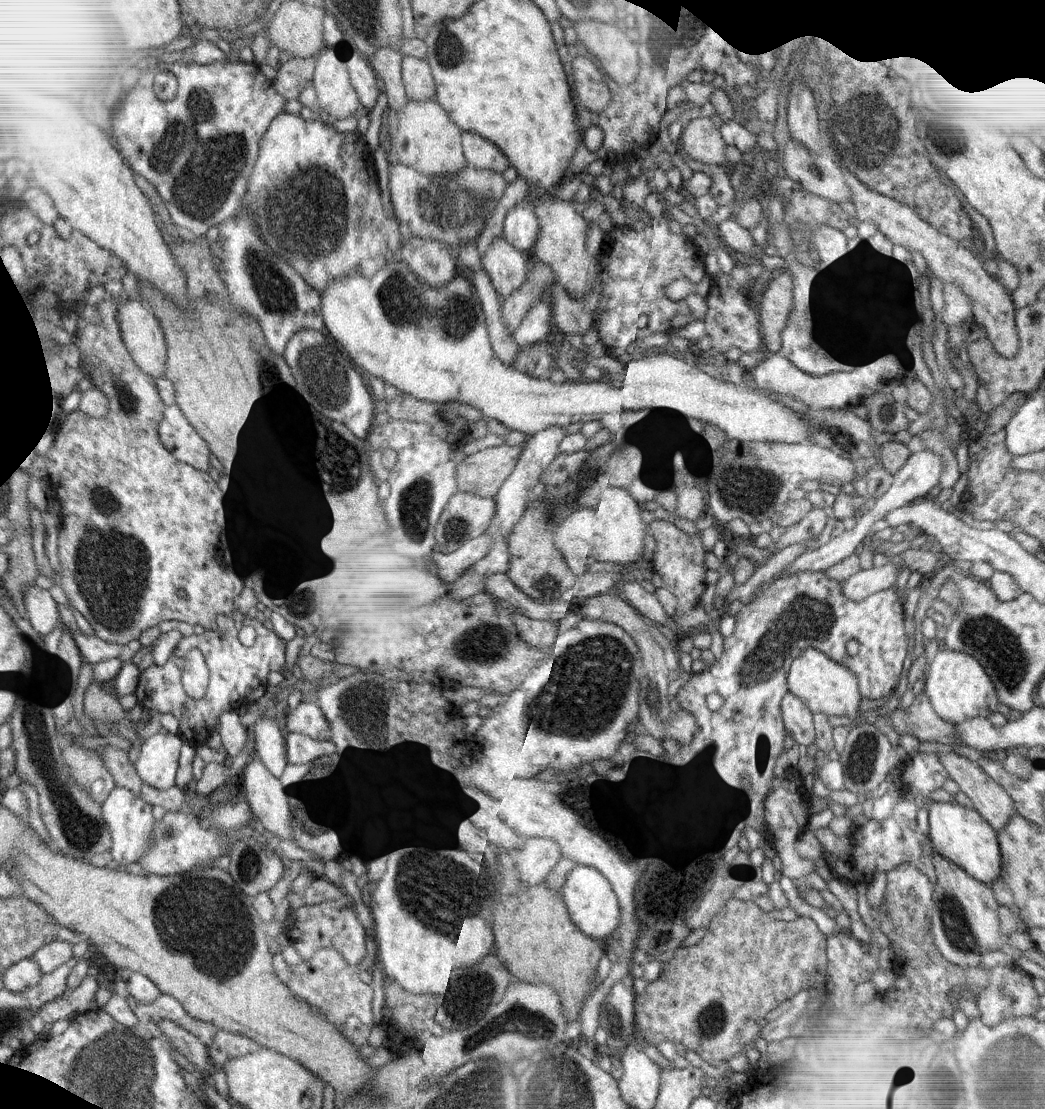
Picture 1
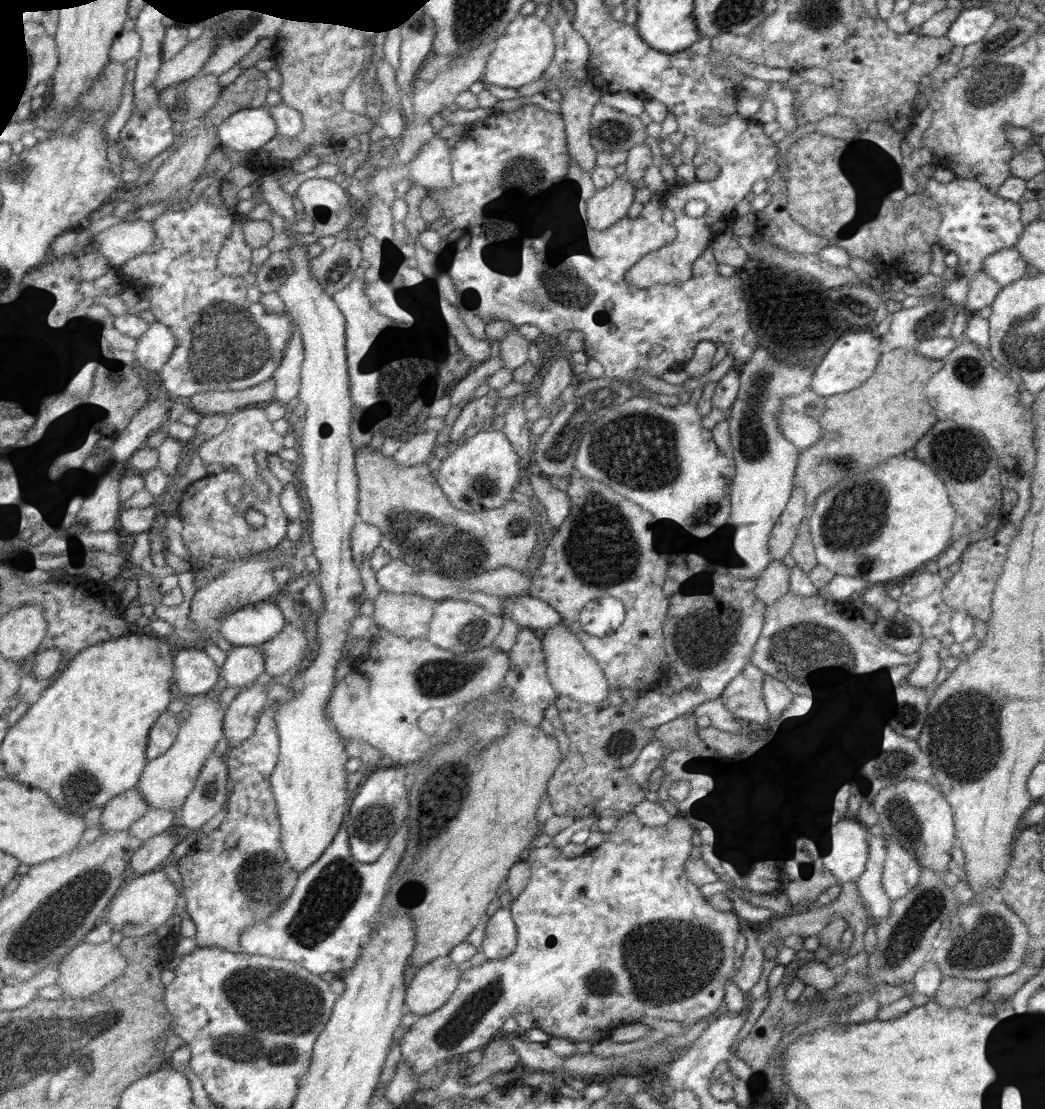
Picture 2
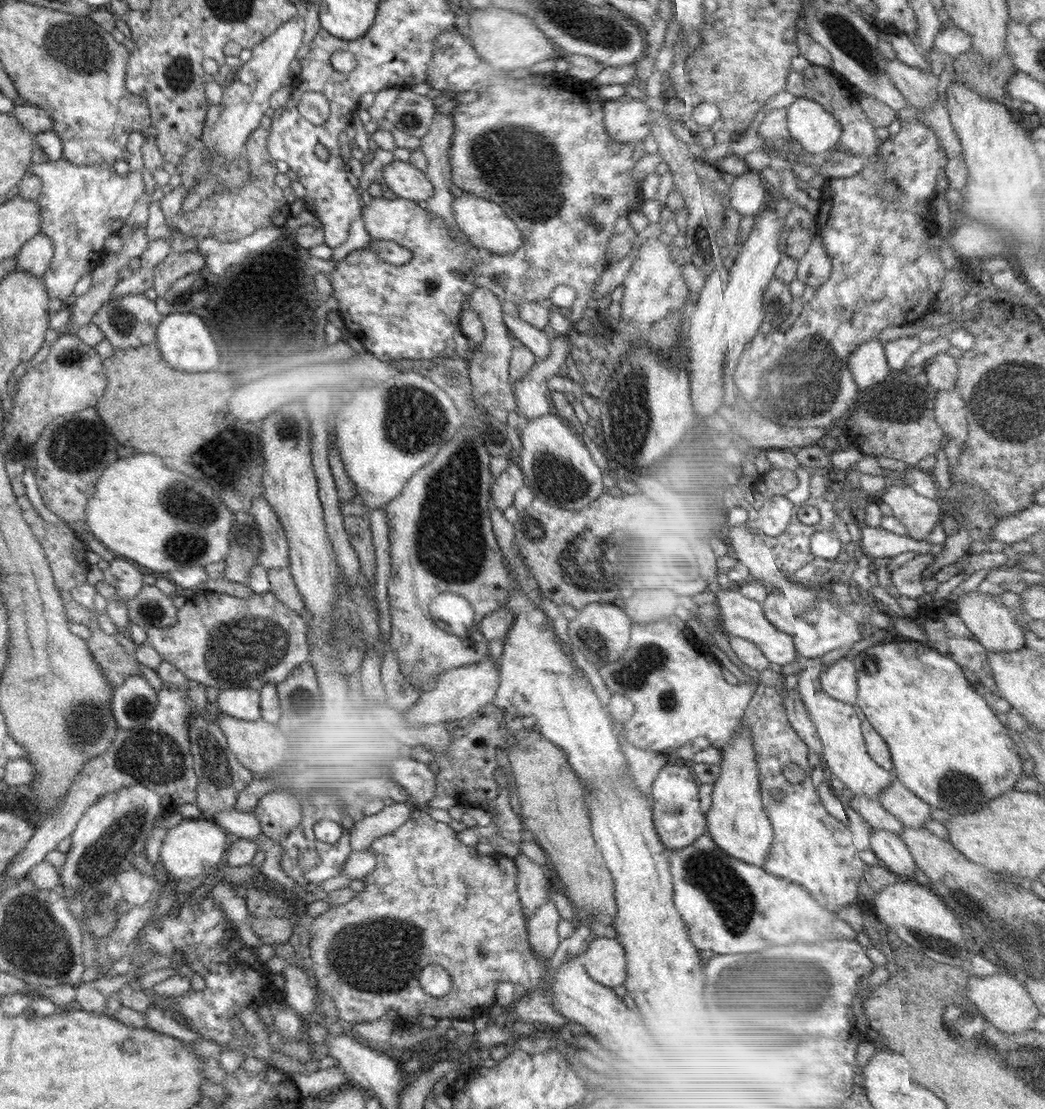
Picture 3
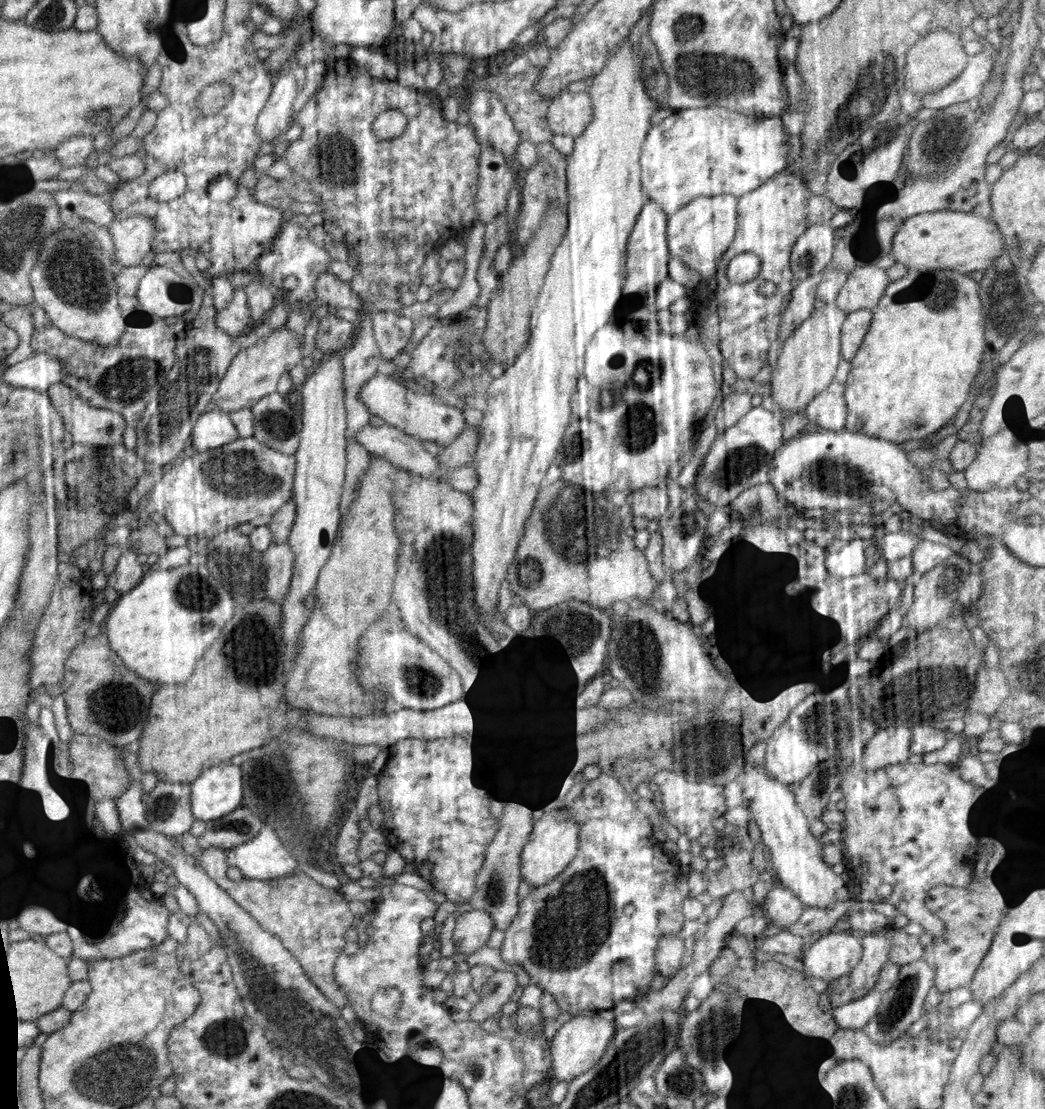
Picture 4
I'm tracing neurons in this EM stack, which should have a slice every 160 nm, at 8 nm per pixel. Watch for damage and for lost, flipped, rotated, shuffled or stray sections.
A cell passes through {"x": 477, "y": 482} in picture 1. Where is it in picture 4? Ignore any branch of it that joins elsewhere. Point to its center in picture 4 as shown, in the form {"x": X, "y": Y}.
{"x": 650, "y": 502}

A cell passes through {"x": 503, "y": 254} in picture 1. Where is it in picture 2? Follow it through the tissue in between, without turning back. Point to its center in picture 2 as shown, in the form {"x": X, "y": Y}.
{"x": 243, "y": 665}

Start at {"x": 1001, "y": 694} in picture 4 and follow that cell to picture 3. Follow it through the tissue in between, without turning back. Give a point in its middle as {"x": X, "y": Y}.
{"x": 947, "y": 412}

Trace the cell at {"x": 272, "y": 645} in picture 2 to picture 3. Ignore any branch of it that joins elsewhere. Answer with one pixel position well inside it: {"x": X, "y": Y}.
{"x": 746, "y": 653}

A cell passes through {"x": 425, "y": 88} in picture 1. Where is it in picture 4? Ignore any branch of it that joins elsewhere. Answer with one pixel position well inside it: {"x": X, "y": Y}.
{"x": 863, "y": 284}

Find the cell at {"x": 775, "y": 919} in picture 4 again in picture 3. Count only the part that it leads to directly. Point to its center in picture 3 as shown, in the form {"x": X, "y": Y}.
{"x": 747, "y": 193}

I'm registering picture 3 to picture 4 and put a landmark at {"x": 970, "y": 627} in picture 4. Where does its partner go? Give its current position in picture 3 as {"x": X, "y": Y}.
{"x": 935, "y": 457}

